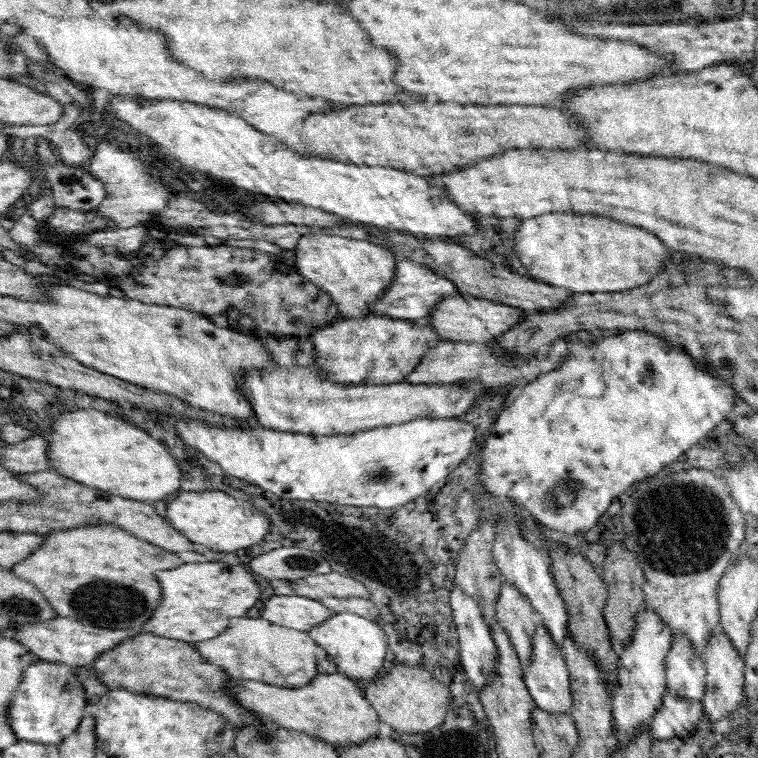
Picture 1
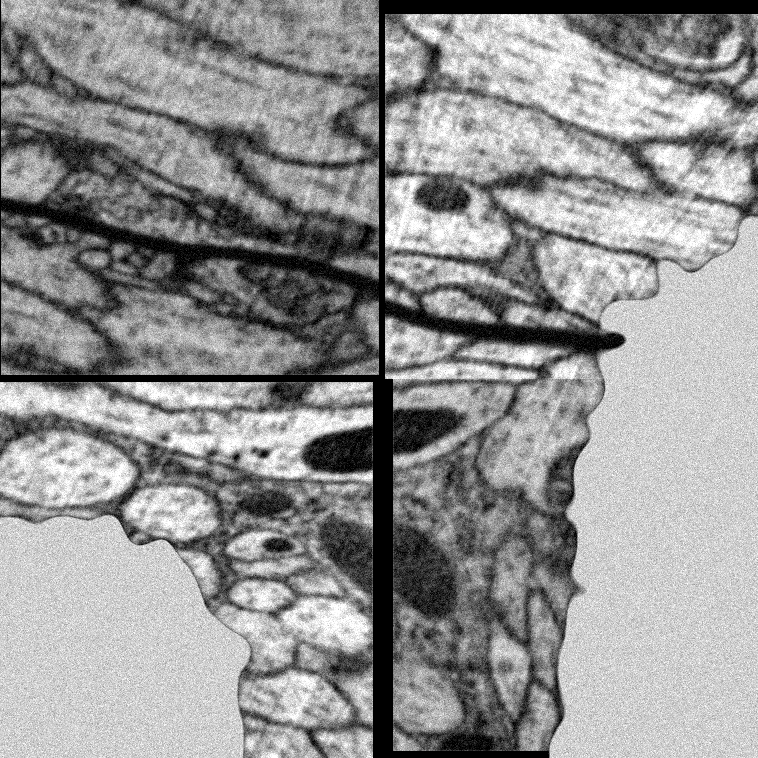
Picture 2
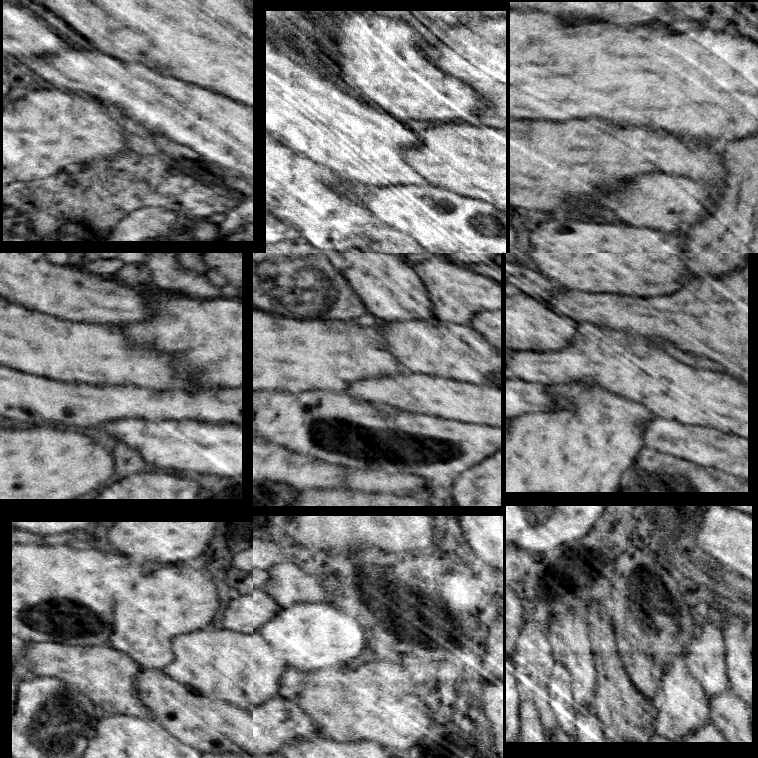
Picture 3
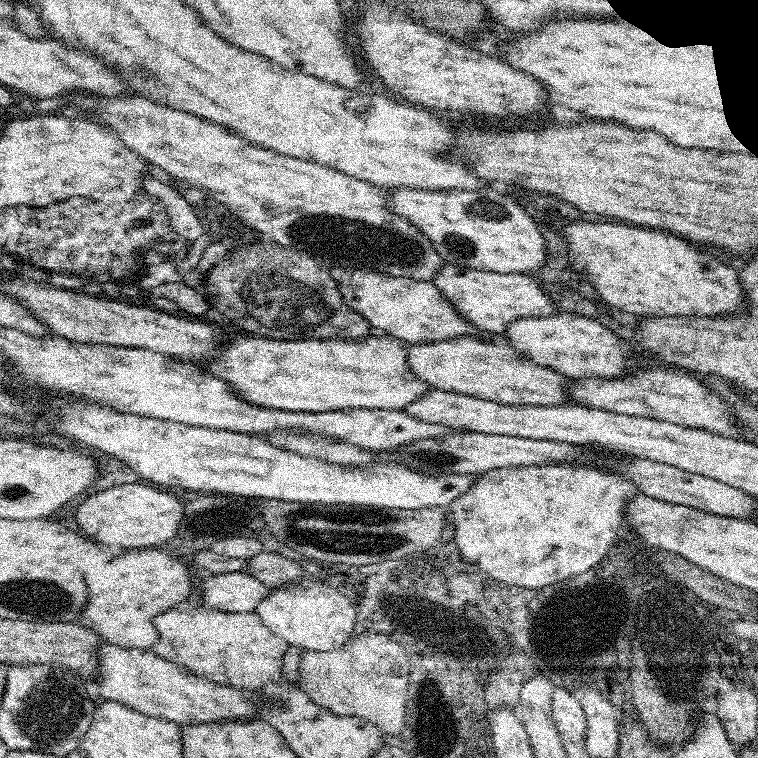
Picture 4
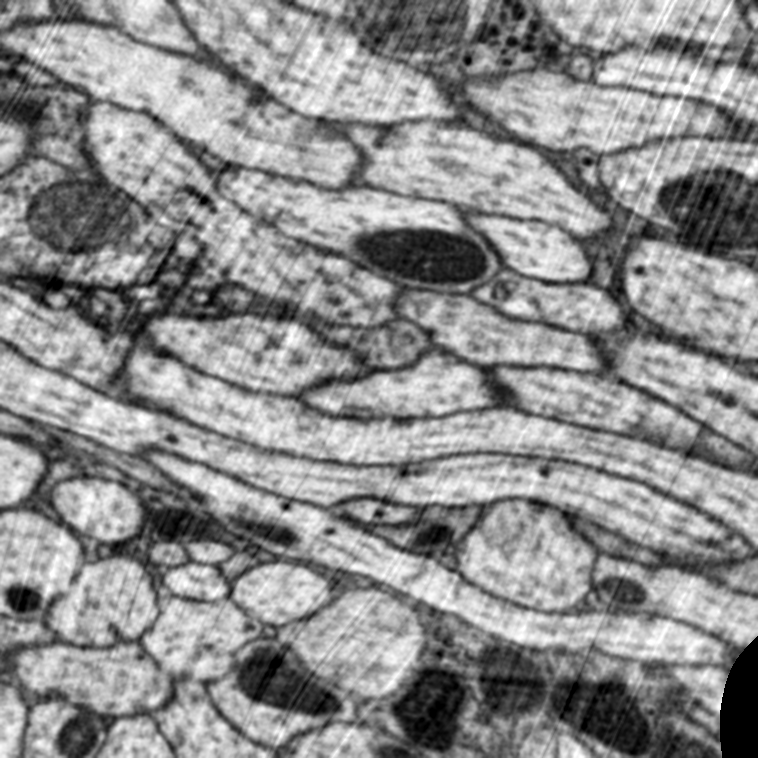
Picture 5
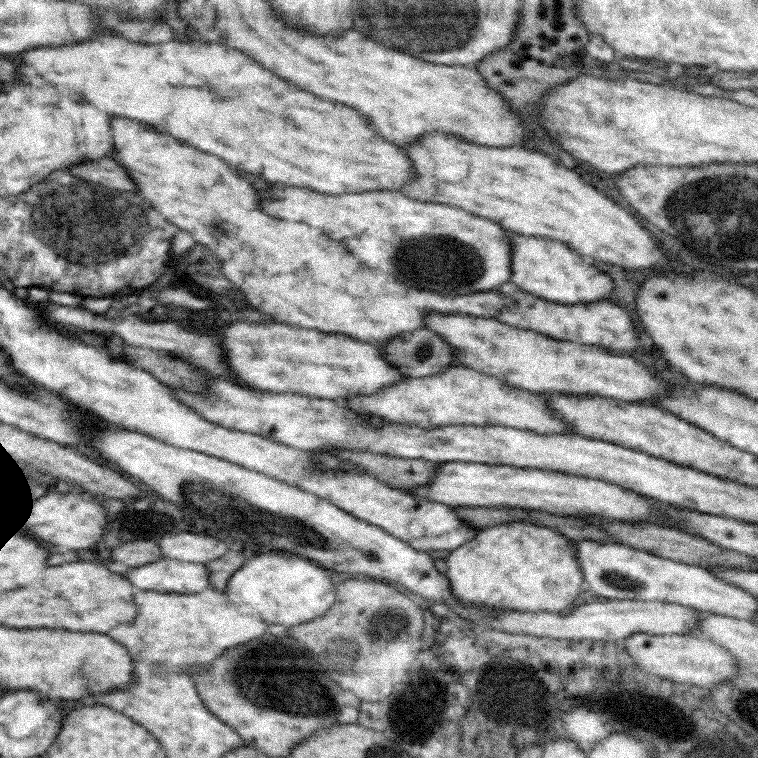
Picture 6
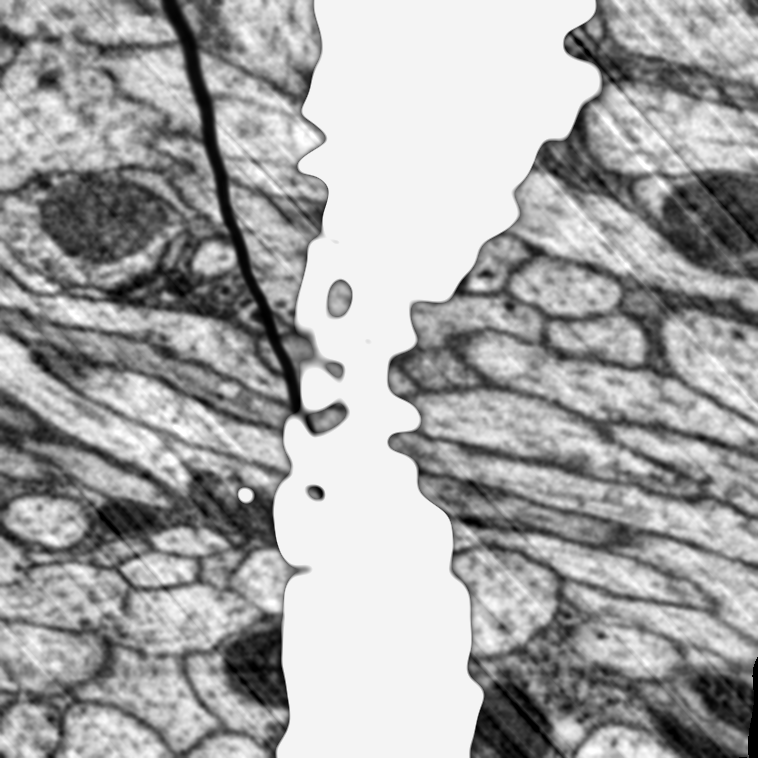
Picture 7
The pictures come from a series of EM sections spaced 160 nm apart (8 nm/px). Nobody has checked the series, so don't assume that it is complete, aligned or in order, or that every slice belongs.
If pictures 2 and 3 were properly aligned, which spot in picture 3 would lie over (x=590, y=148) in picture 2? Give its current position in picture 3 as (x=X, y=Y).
(x=566, y=136)

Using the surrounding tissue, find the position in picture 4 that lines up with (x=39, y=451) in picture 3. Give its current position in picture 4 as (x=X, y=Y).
(x=48, y=456)

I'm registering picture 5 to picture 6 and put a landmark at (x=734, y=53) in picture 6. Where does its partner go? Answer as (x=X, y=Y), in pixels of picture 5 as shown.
(x=710, y=48)

